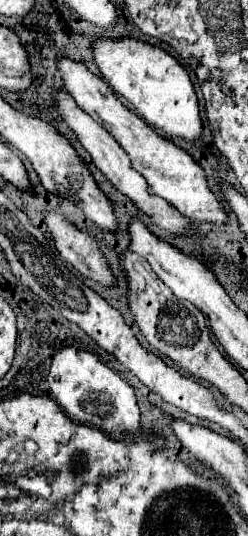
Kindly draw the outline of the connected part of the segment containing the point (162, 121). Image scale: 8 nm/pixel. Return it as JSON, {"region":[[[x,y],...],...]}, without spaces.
{"region":[[[94,39],[94,59],[110,87],[134,107],[134,111],[156,131],[196,141],[202,135],[198,99],[186,69],[166,51],[136,39]]]}

